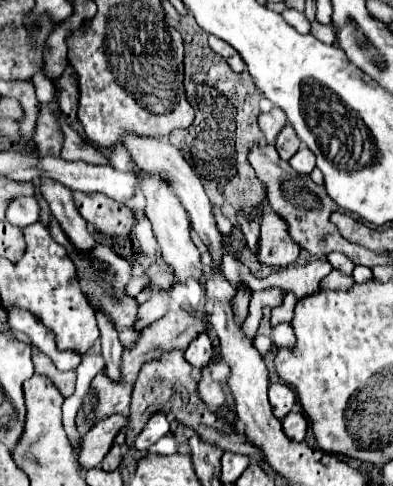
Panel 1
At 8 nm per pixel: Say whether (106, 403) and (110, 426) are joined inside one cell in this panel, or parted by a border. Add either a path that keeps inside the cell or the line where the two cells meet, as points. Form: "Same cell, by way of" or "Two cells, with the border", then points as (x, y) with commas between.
Two cells, with the border (96, 422), (100, 421), (102, 418), (105, 417), (112, 417), (113, 415), (121, 414)

